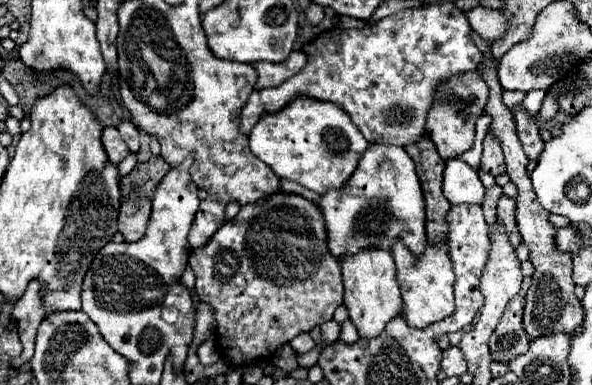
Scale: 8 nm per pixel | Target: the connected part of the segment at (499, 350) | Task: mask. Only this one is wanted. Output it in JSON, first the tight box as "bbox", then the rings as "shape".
{"bbox":[490,276,532,364],"shape":[[[524,276],[522,290],[516,294],[516,298],[512,298],[508,302],[504,316],[490,338],[492,358],[498,362],[508,364],[512,360],[512,356],[524,354],[524,350],[528,350],[530,340],[522,328],[522,310],[524,310],[524,296],[526,296],[526,290],[530,288],[530,282],[532,282],[532,278]]]}

